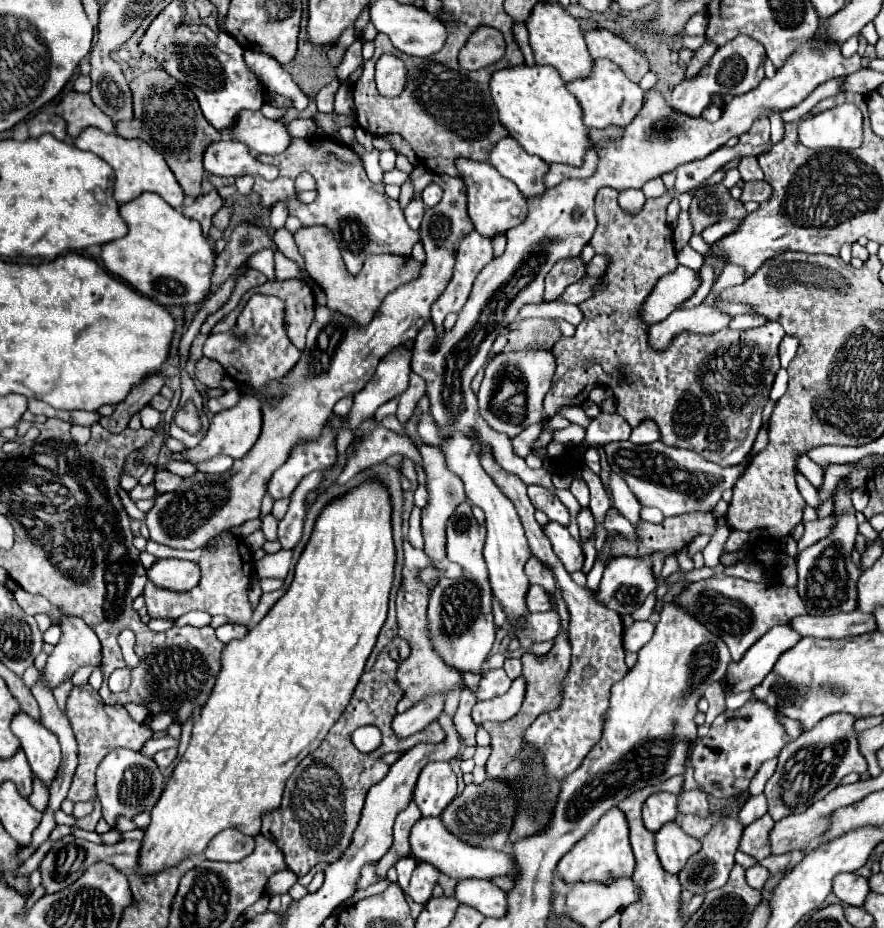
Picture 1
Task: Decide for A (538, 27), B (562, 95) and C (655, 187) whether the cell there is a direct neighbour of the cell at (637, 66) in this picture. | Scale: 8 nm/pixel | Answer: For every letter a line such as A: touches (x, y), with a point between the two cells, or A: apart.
A: touches (586, 46)
B: apart
C: apart

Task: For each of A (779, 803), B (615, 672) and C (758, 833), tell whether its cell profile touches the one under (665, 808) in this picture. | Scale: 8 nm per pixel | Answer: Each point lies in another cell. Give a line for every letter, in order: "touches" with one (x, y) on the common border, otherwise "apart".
A: apart
B: apart
C: apart

